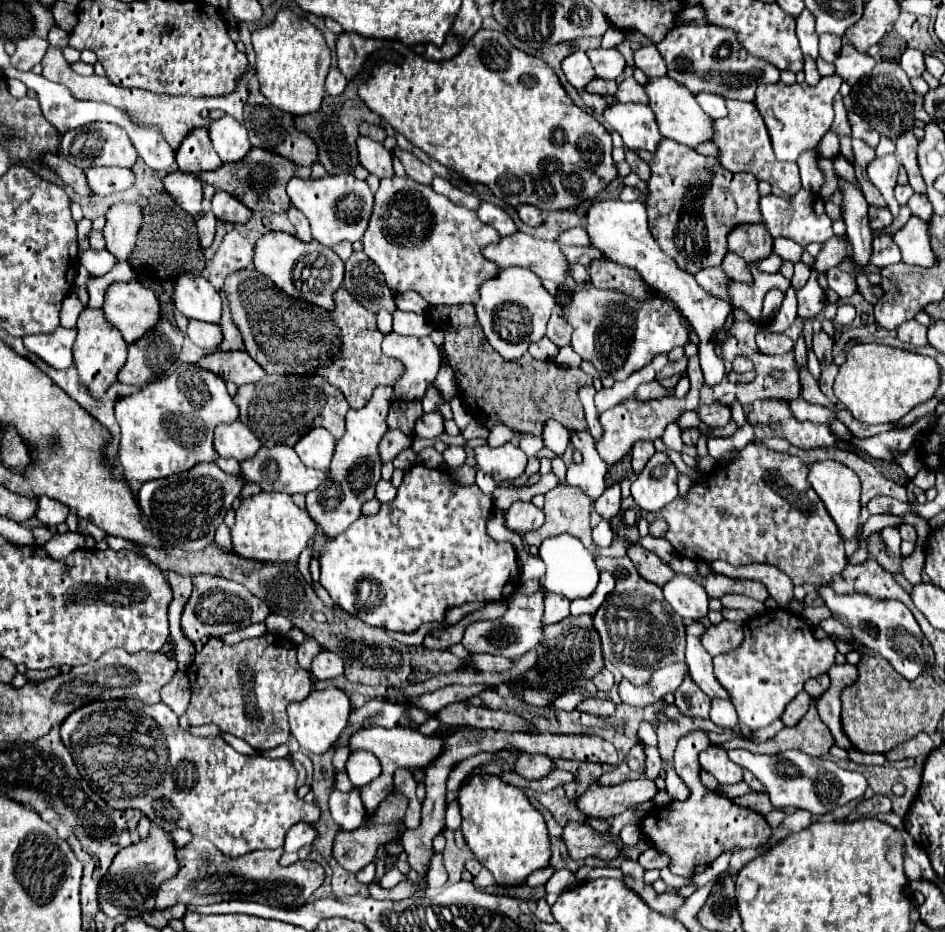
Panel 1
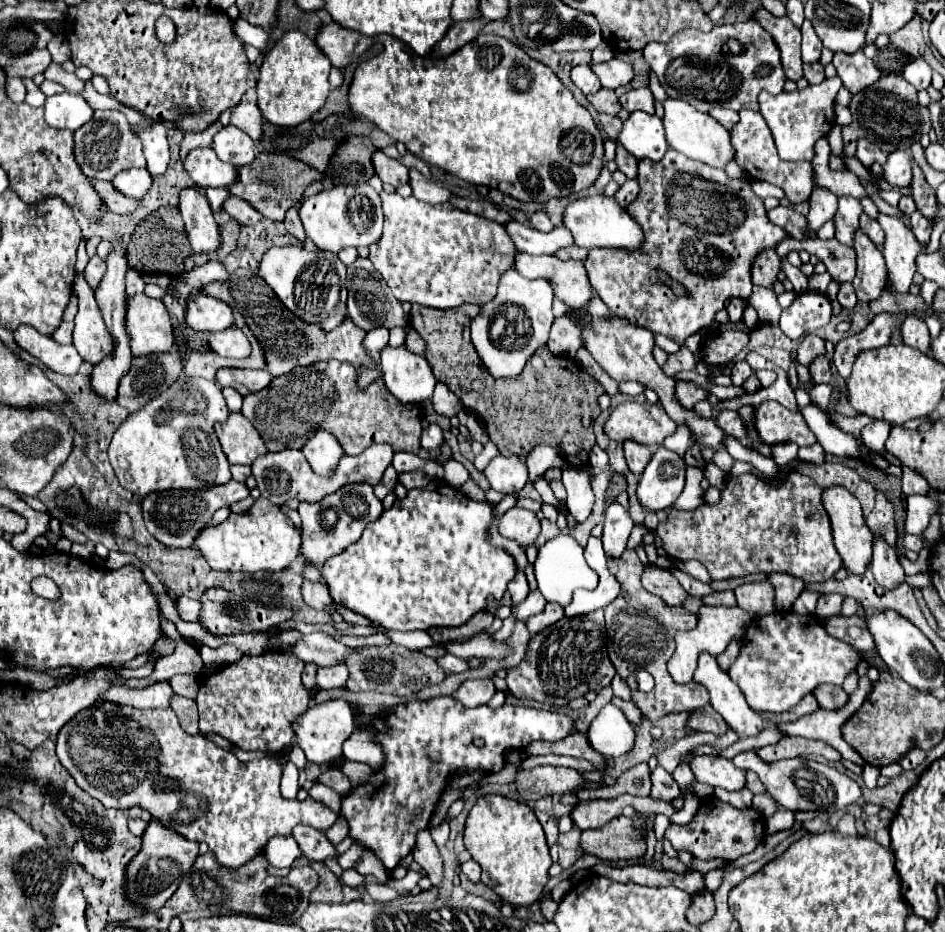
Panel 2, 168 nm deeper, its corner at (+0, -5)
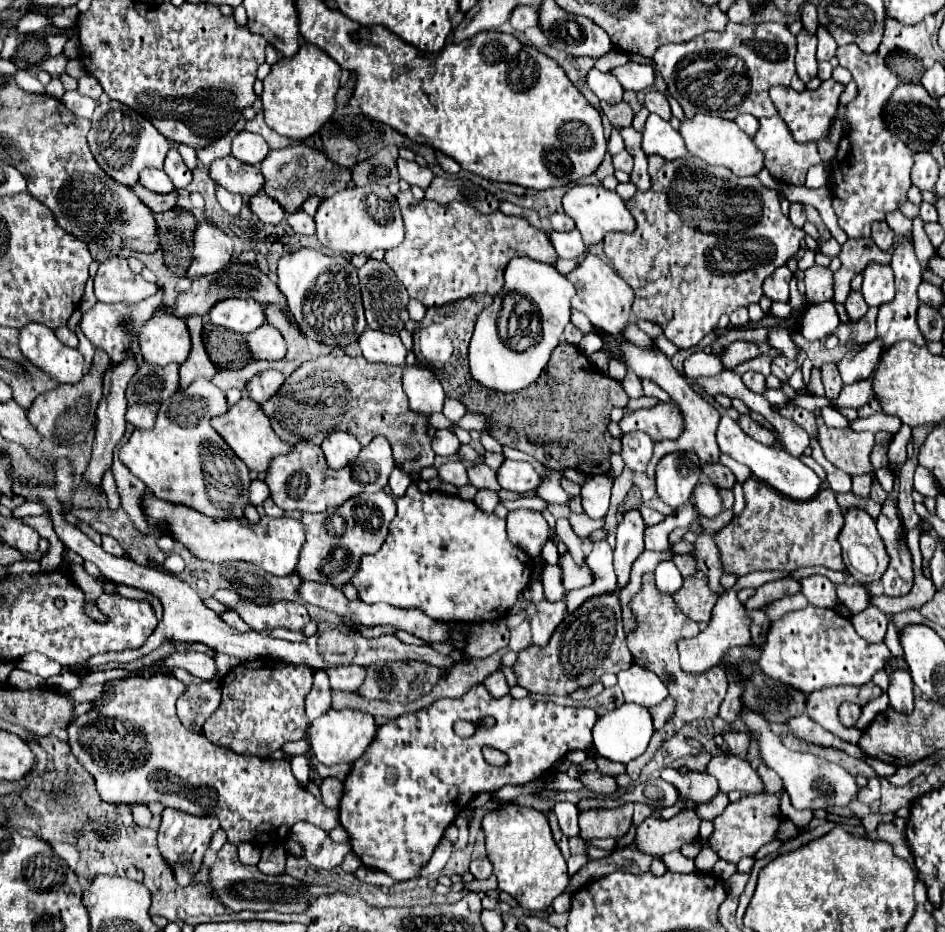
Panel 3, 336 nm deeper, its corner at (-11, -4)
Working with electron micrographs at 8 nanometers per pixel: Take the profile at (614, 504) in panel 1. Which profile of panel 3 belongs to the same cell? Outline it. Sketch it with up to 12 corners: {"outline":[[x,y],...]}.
{"outline":[[639,510],[617,526],[617,588],[629,584],[631,564],[645,550]]}

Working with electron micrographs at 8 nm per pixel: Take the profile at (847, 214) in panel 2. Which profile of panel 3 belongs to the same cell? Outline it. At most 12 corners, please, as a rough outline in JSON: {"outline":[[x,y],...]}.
{"outline":[[839,46],[853,74],[831,160],[833,210],[849,238],[899,210],[913,152],[883,106],[899,84],[879,54]]}

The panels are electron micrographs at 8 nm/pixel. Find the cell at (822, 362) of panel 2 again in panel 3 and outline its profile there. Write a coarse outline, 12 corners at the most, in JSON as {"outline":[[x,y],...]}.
{"outline":[[823,364],[825,396],[835,400],[843,388],[835,364]]}

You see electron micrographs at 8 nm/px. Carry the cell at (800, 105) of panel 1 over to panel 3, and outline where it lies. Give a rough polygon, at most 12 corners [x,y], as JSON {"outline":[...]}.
{"outline":[[843,84],[817,90],[771,88],[771,100],[797,142],[819,142],[823,162],[837,144],[827,130]]}

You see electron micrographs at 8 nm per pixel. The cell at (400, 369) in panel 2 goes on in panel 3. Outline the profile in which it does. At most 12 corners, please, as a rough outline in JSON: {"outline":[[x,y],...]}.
{"outline":[[421,366],[403,370],[403,390],[415,414],[443,410],[437,376]]}

